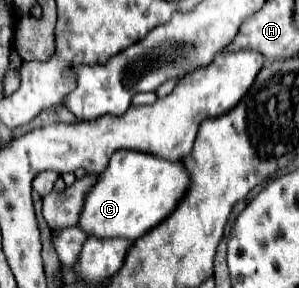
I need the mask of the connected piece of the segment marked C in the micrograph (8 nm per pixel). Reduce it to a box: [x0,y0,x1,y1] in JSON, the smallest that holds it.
[79,151,189,241]

